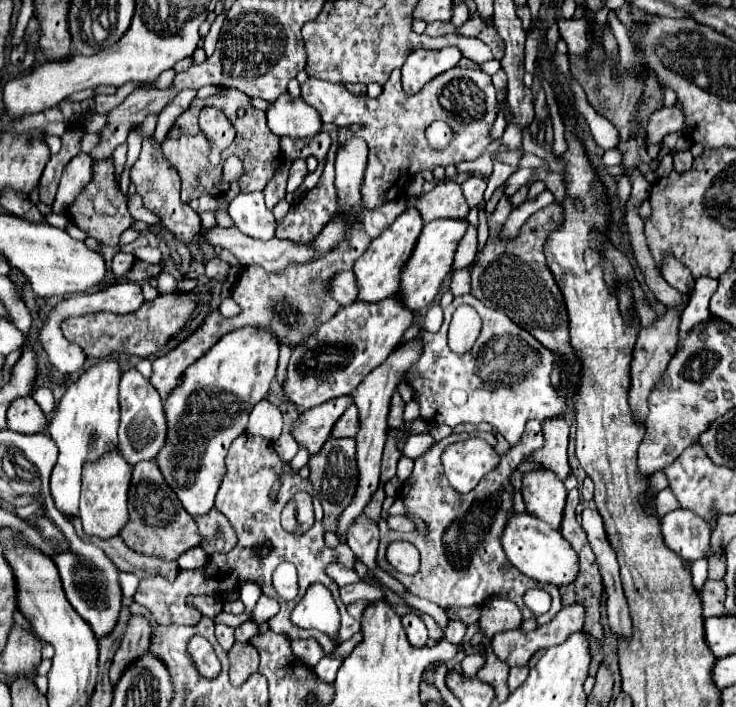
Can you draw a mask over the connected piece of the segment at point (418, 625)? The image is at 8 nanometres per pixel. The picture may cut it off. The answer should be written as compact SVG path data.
M408 614L402 618L402 626L406 630L406 636L410 640L412 646L424 646L426 640L428 640L428 630L424 626L424 622L416 616L416 614Z

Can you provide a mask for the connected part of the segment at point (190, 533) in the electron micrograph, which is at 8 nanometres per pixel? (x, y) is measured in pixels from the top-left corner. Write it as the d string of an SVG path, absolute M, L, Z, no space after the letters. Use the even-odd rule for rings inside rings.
M140 462L134 466L128 488L128 510L130 520L122 528L120 536L134 552L162 560L178 560L186 550L200 546L200 534L194 518L184 510L178 496L166 484L156 462Z

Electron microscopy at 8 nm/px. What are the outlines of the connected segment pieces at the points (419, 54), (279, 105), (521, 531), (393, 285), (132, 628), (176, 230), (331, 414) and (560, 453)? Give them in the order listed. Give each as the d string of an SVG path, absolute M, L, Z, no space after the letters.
M456 48L442 50L414 50L402 66L402 84L408 94L416 94L426 82L438 74L454 68L462 54Z
M280 94L280 98L268 106L266 118L268 128L276 136L312 136L318 134L322 126L318 112L302 98L292 98L290 94Z
M514 512L508 518L508 522L504 526L504 534L502 534L502 548L514 568L518 568L522 574L526 574L528 578L532 578L540 584L566 586L576 578L578 560L576 560L576 552L572 550L568 540L564 540L564 536L560 532L556 532L552 526L548 526L540 518L532 516L530 512L524 512L524 514Z
M408 208L406 212L402 212L378 238L374 238L368 246L368 250L356 260L354 276L356 276L356 284L358 284L358 300L362 302L380 302L388 296L392 296L398 286L400 286L400 270L404 266L404 262L410 258L414 244L418 240L418 234L422 230L422 216L418 214L416 208Z
M142 616L130 618L128 630L126 630L126 634L120 642L120 648L116 650L114 662L110 666L112 686L116 684L116 678L120 678L120 674L124 674L124 666L128 666L128 662L134 662L136 658L140 658L140 654L148 652L150 634L152 634L152 626L146 618L142 618Z
M144 138L142 140L142 154L136 160L136 164L130 170L130 178L136 184L136 192L144 198L144 204L160 214L160 224L172 232L178 240L182 242L196 242L198 234L202 230L200 224L200 216L180 200L180 176L176 174L176 170L172 168L172 164L164 158L160 146L156 146L156 142L152 142L152 138Z
M352 396L334 398L334 402L324 402L312 410L300 412L298 420L292 426L292 438L298 446L304 446L308 454L316 454L320 446L328 440L334 422L344 414L344 410L354 404Z
M552 418L548 422L542 422L544 430L544 448L536 450L536 454L528 456L530 462L540 462L546 468L550 468L558 478L568 478L570 466L566 456L568 446L568 424L564 418Z

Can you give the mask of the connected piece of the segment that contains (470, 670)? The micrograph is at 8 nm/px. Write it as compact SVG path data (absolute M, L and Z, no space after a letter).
M468 652L468 654L461 662L461 672L466 676L476 676L476 673L484 666L486 660L478 652Z

